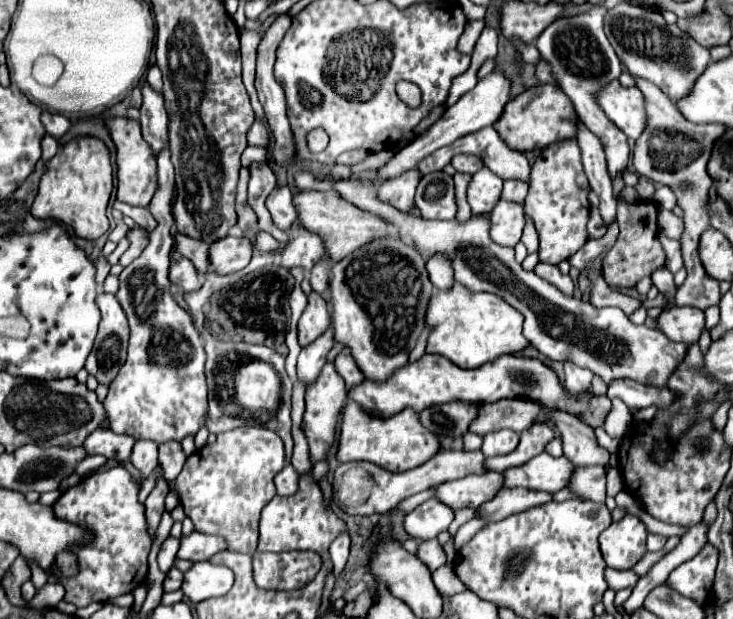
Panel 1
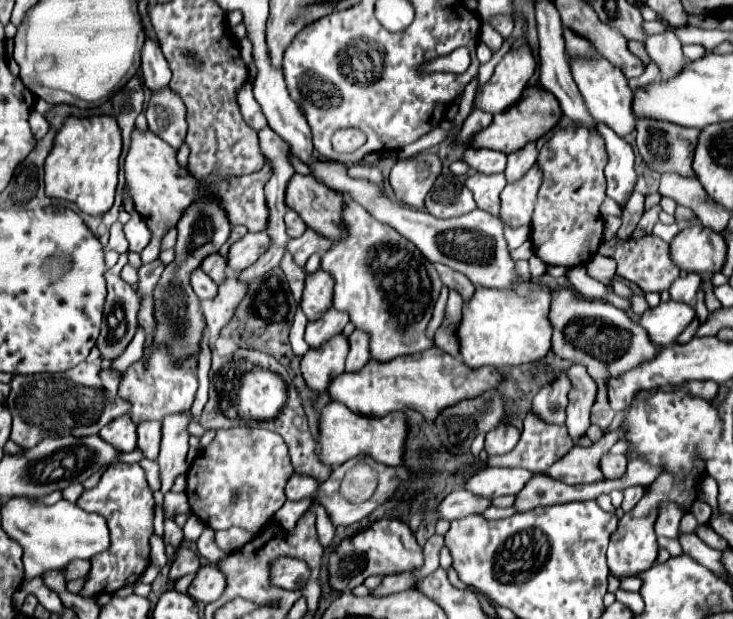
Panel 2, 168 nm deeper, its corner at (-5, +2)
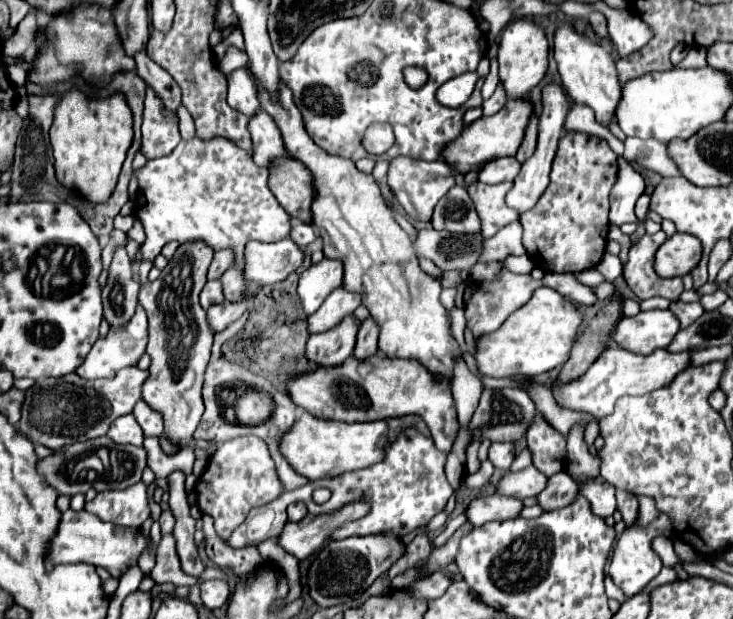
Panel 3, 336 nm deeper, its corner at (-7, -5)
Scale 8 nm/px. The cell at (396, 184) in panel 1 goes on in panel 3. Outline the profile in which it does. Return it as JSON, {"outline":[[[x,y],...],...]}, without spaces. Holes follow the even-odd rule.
{"outline":[[[393,158],[389,162],[389,172],[387,172],[387,184],[395,192],[397,202],[403,206],[403,210],[419,222],[429,222],[431,214],[435,210],[435,204],[447,194],[449,188],[455,186],[455,178],[451,168],[443,160],[415,160],[415,158]]]}

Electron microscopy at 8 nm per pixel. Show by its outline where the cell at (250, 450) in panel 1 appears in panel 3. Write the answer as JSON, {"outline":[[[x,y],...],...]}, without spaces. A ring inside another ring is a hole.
{"outline":[[[243,436],[219,444],[217,452],[209,458],[207,468],[201,474],[195,492],[199,510],[213,516],[217,536],[221,540],[227,540],[229,534],[247,518],[251,508],[275,500],[283,492],[283,486],[277,478],[275,464],[265,442],[255,436]]]}

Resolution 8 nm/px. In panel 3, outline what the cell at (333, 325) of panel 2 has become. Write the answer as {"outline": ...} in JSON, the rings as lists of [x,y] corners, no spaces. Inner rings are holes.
{"outline":[[[343,286],[335,288],[329,298],[321,304],[321,308],[309,316],[309,332],[323,332],[333,328],[337,322],[341,322],[347,314],[353,314],[355,308],[361,304],[361,294],[349,292]]]}

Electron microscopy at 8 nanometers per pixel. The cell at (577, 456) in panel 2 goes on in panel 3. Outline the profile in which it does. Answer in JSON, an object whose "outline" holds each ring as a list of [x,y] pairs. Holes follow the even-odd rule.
{"outline":[[[593,478],[585,484],[581,484],[581,494],[591,502],[591,510],[599,516],[599,518],[607,518],[611,516],[617,508],[615,504],[615,488],[609,486],[607,482],[603,482],[601,478]]]}

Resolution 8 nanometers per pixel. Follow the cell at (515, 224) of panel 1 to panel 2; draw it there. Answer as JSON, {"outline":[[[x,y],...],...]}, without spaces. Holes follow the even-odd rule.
{"outline":[[[533,165],[533,169],[521,181],[507,185],[501,191],[499,217],[505,225],[509,225],[513,229],[531,225],[531,215],[535,209],[535,195],[537,195],[539,185],[541,185],[539,175],[541,173],[539,173],[537,165]]]}

